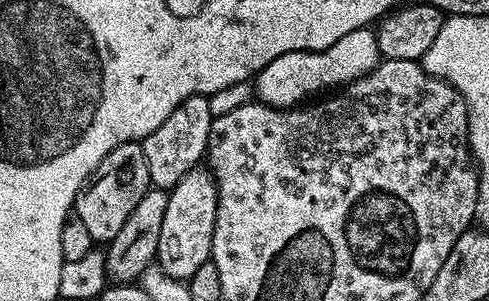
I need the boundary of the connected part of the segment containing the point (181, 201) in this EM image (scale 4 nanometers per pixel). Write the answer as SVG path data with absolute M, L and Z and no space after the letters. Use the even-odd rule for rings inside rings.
M208 168L191 170L174 189L168 190L167 211L163 215L163 228L159 234L156 264L176 281L188 282L198 267L210 260L215 235L215 211L217 210L217 182Z

